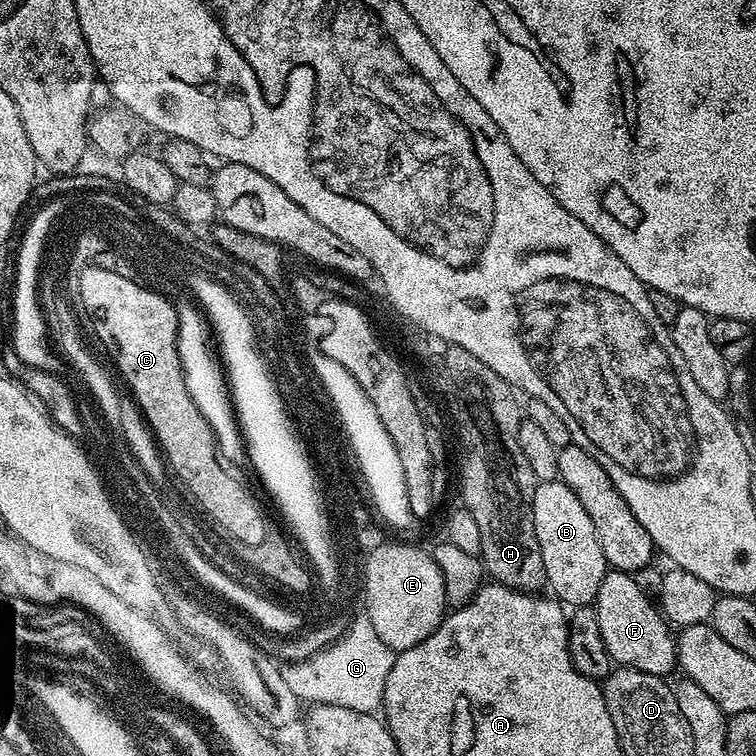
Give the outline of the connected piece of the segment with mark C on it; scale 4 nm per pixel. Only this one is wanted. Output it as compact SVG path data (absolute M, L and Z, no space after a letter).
M84 266L80 272L80 302L92 315L92 324L96 327L97 334L106 343L112 344L113 350L116 351L116 364L120 367L125 382L132 387L131 399L139 405L167 467L180 468L180 472L175 476L177 479L186 476L188 480L194 480L196 492L204 496L204 505L212 508L212 512L220 516L222 523L228 524L230 530L228 536L236 538L237 545L243 546L246 543L256 542L258 540L256 528L263 524L264 512L256 505L255 498L248 496L247 490L232 476L234 474L224 470L225 465L218 457L216 435L212 433L212 428L206 422L202 410L198 410L194 398L190 398L190 390L186 386L184 377L184 367L180 361L180 351L176 345L178 312L174 304L172 308L171 302L161 296L159 291L155 290L151 295L138 292L134 282L121 280L121 275L111 273L110 270L91 266Z

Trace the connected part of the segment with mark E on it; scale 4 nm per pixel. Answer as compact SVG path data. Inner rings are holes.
M396 542L394 547L382 548L376 552L369 564L368 580L362 584L362 591L364 604L368 607L366 618L374 626L378 638L382 638L382 642L386 642L386 646L396 654L410 650L418 646L418 642L430 638L430 634L438 630L446 615L442 570L439 569L433 553L416 544Z

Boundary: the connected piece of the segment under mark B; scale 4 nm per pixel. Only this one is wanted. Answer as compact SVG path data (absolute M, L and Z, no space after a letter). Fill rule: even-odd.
M559 478L537 483L532 513L551 595L564 606L583 608L591 605L598 594L598 586L602 586L602 578L610 569L602 554L602 546L598 546L598 534L594 534L590 514L582 510L582 502L578 502L574 490Z

